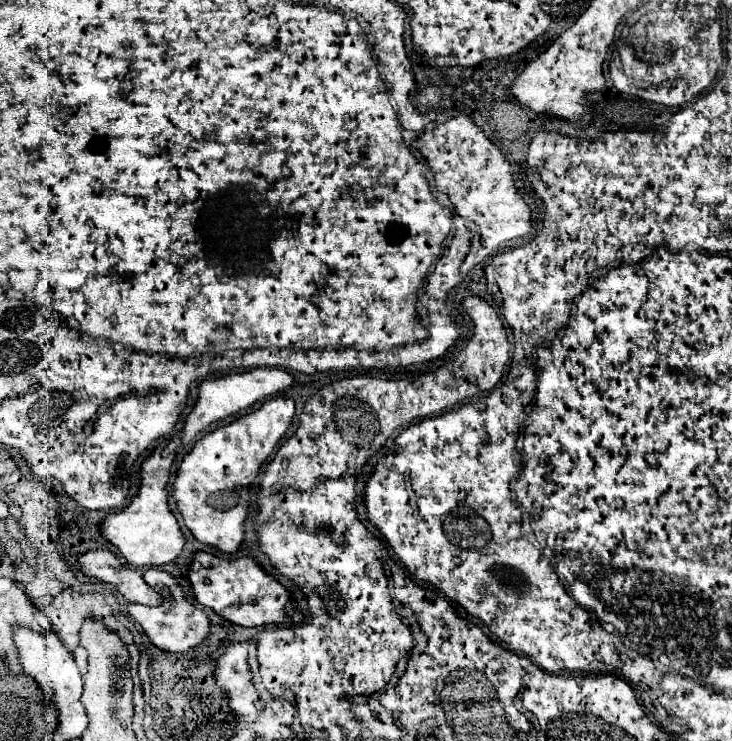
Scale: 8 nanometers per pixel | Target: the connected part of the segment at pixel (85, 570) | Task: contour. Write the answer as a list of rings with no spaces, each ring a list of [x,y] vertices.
[[[110,550],[86,552],[78,556],[78,564],[84,576],[116,586],[126,602],[144,606],[158,606],[162,602],[162,596],[142,580],[142,570],[126,568],[126,564],[122,564],[122,560]]]

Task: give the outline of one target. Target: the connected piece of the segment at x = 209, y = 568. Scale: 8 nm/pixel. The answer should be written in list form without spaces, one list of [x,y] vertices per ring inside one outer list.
[[[196,552],[190,570],[186,574],[186,580],[190,582],[196,602],[200,602],[206,608],[212,608],[218,616],[222,616],[232,624],[254,628],[284,622],[284,618],[280,618],[280,612],[290,602],[290,594],[280,582],[276,582],[270,574],[266,574],[252,558],[224,560],[208,552]]]

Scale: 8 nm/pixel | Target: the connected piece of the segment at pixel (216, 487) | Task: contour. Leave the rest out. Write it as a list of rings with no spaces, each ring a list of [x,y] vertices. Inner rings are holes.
[[[276,396],[256,412],[246,414],[198,440],[178,466],[172,496],[190,534],[220,552],[236,552],[244,538],[244,520],[250,502],[250,486],[274,446],[286,434],[294,418],[294,400]]]

